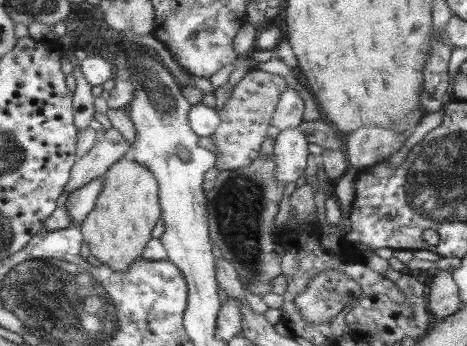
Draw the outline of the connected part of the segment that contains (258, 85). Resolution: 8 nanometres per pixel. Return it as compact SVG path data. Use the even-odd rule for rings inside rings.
M253 68L242 75L240 81L232 88L227 101L217 111L220 123L214 133L209 136L218 150L218 154L215 154L216 164L213 165L218 171L248 167L250 162L259 157L260 144L270 125L270 118L286 87L282 77L258 68Z

